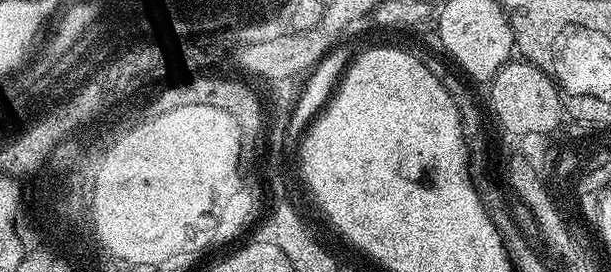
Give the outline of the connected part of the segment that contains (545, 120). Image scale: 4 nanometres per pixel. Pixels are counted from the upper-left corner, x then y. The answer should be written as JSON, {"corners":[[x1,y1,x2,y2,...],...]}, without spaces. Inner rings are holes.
{"corners":[[525,59,507,61,489,82,488,88,490,88,489,112,498,109,498,115,502,116,502,121,505,121,510,129,519,132,546,130,550,129,555,121,564,118,563,94,551,77,533,61]]}

